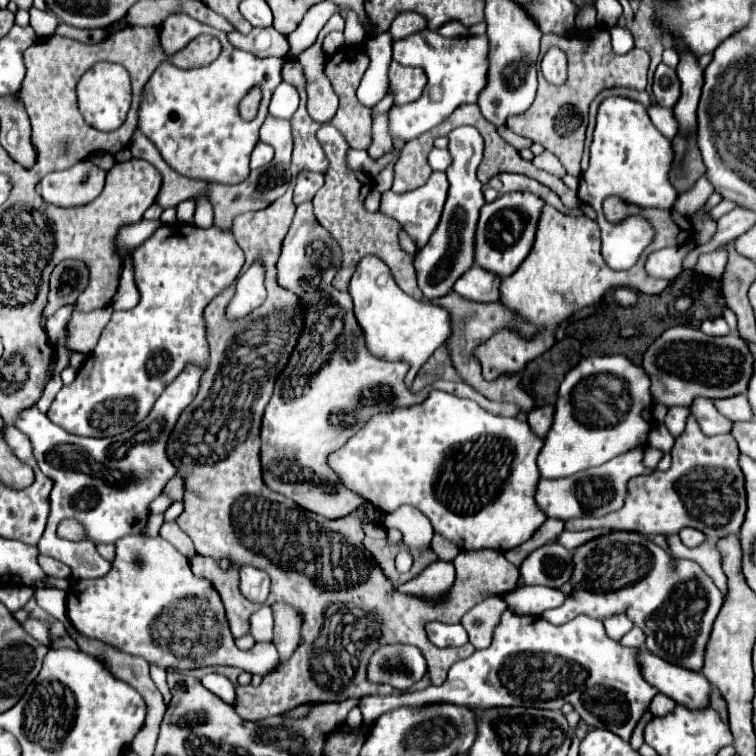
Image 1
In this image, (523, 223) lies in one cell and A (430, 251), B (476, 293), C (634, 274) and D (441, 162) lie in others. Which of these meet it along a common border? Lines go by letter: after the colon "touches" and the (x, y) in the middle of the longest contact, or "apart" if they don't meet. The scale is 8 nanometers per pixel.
A: touches (475, 234)
B: touches (488, 269)
C: touches (532, 244)
D: apart

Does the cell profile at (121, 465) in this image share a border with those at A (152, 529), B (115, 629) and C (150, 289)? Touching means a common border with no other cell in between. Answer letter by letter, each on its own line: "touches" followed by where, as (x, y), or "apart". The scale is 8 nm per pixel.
A: touches (146, 524)
B: touches (95, 577)
C: touches (131, 427)

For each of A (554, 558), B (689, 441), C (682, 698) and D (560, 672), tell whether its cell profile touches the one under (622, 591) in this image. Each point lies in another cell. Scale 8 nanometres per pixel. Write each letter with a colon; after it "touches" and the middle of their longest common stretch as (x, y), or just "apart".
A: touches (573, 566)
B: touches (631, 530)
C: touches (670, 662)
D: touches (571, 619)

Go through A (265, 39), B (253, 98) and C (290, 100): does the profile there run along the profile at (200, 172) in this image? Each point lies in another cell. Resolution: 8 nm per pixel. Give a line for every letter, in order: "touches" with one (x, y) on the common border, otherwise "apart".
A: touches (250, 51)
B: touches (258, 106)
C: touches (271, 97)

